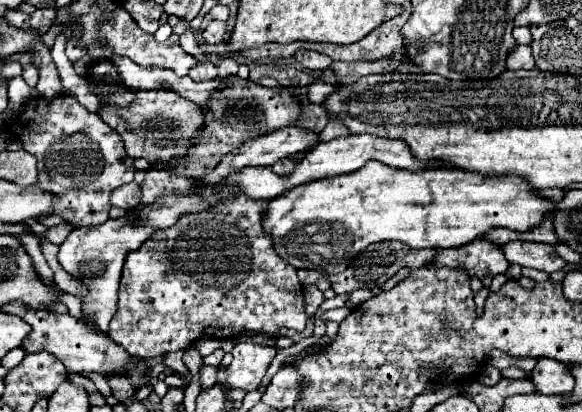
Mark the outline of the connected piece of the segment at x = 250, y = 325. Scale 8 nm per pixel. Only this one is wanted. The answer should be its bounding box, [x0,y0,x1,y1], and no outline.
[110,195,304,359]

